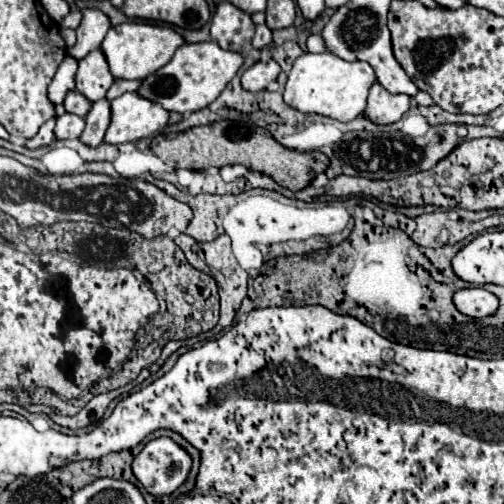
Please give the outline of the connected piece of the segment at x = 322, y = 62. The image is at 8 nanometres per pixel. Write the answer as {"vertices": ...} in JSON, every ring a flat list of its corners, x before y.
{"vertices":[[306,52,294,62,288,74,284,102,306,114,320,114,340,122,350,122,364,112,366,96,374,82,376,76,368,62,360,62,360,60,346,62,334,56,332,52,322,52,322,54]]}

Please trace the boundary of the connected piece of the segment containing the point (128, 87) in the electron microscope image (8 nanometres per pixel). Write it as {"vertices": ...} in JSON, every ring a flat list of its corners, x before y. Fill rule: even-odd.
{"vertices":[[116,80,116,82,110,86,110,90,108,90,108,94,106,94,106,100,114,100,116,96,122,96,124,92,136,92,138,86,140,86,138,80]]}

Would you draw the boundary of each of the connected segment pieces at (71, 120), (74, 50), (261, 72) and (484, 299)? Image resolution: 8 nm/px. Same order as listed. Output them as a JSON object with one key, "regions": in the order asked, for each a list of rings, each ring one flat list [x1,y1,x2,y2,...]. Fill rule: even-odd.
{"regions":[[[64,114,60,118,56,118,56,128,54,134,58,140,62,138,80,138,84,130,84,118,74,116,74,114]],[[88,8,82,14,84,14,82,24,76,30,78,40,72,48,68,48,68,56,74,60,82,60,90,50,98,48,106,36,106,32,110,30,110,20,100,10]],[[274,60,268,62,256,62,252,68,248,68,242,74,242,88,248,92,260,92,264,90,272,80,276,80,280,74,280,66]],[[466,288,454,294,456,308,470,318,492,316,498,310,498,298,484,288]]]}

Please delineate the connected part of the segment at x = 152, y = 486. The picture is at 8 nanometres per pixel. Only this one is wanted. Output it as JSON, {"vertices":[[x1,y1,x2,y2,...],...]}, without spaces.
{"vertices":[[156,438,134,458,132,472,152,496,166,496,186,480,190,466,190,456,176,442]]}

